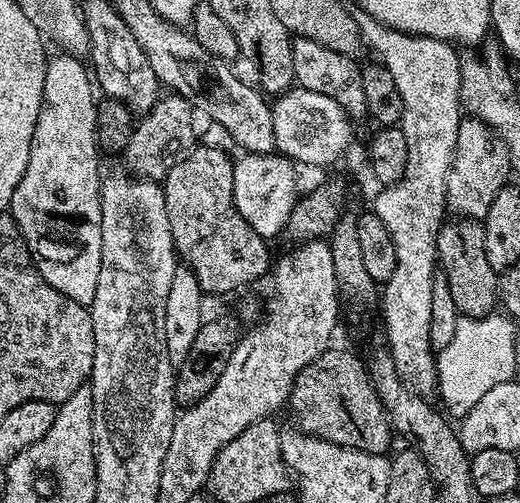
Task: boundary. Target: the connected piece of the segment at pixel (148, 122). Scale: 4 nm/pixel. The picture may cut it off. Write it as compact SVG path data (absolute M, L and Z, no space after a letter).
M182 94L166 95L156 101L152 110L139 119L142 121L135 126L134 133L127 140L125 137L124 140L126 164L130 167L127 169L139 178L155 182L165 181L168 170L172 170L172 166L176 166L178 160L181 160L196 147L194 112L190 109L189 104L191 101Z

